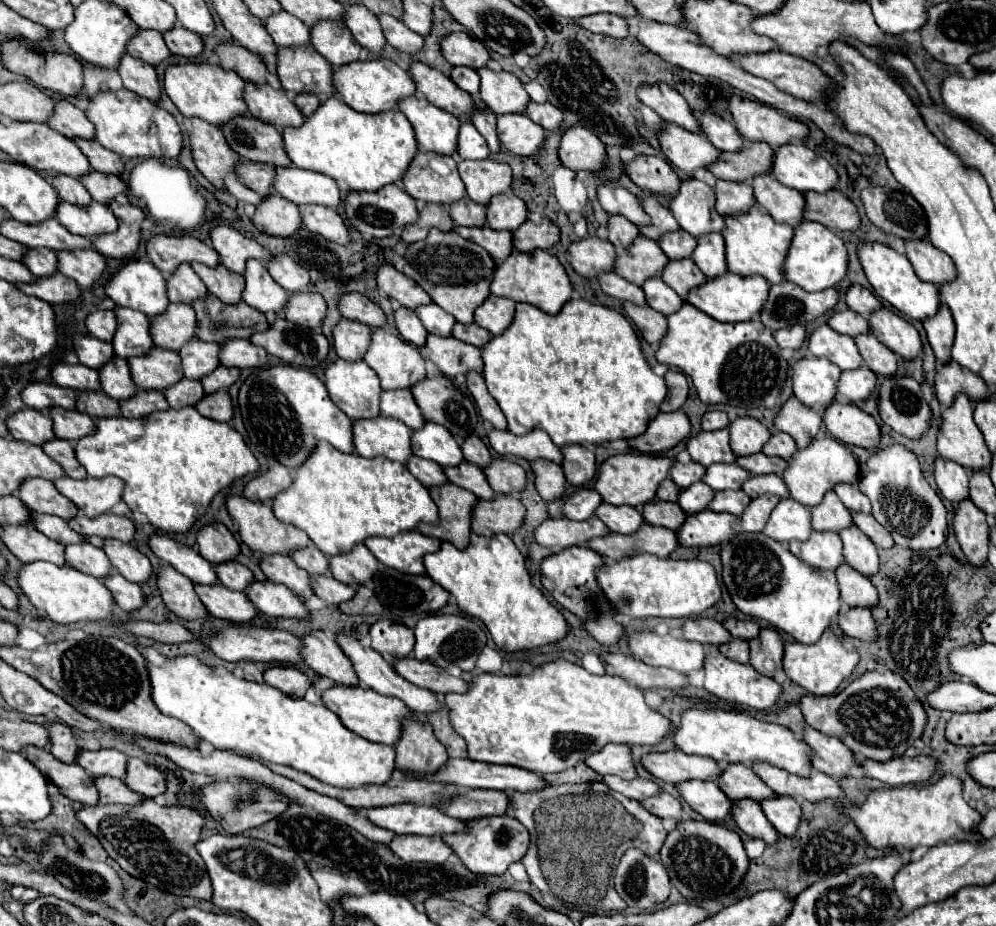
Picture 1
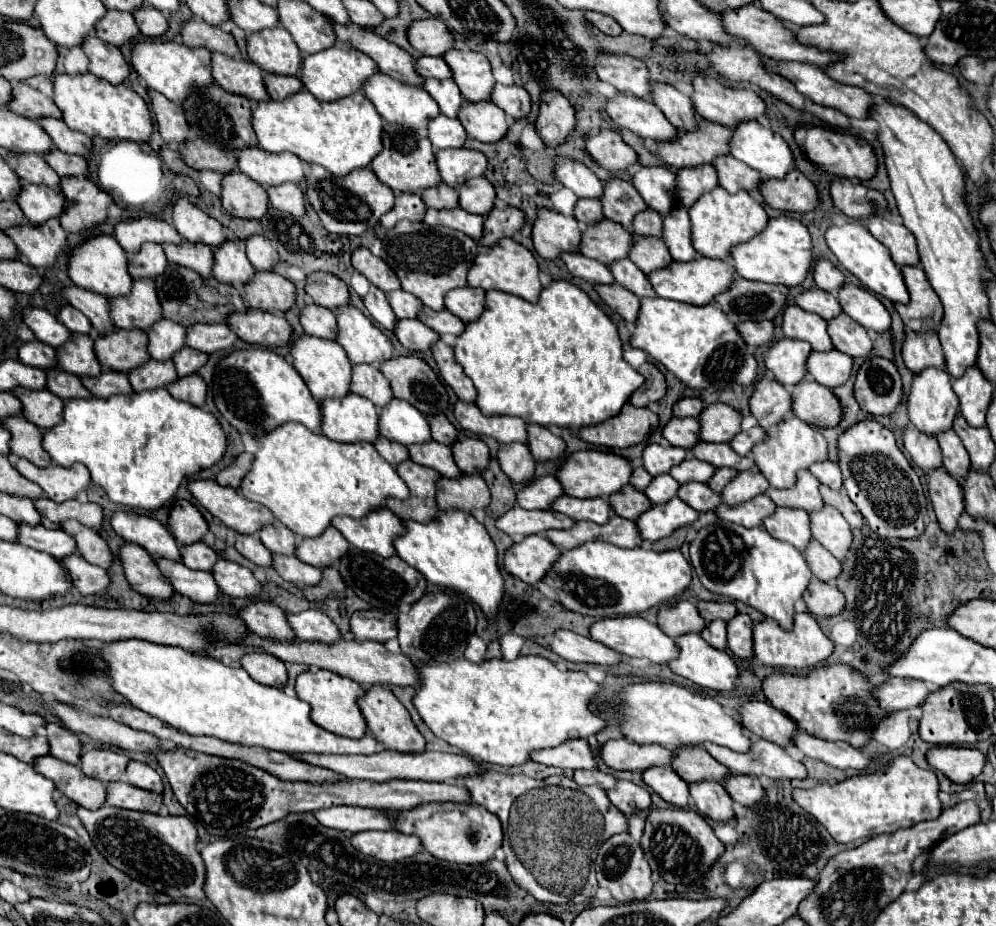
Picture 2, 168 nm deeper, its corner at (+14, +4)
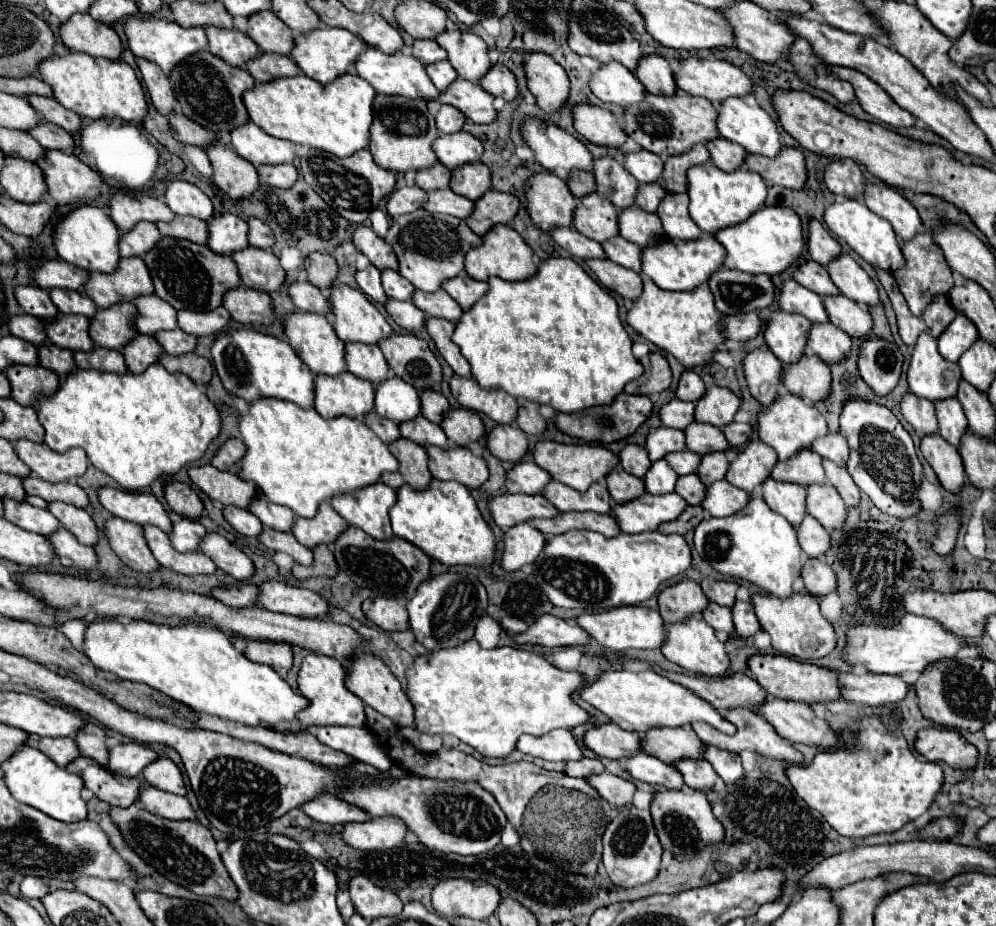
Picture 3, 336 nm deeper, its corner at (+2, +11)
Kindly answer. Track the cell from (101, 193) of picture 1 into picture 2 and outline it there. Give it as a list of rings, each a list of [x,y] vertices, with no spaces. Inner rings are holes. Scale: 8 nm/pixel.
[[[55,148],[53,152],[47,152],[43,158],[59,176],[77,176],[77,178],[87,176],[87,162],[83,156],[65,154]]]

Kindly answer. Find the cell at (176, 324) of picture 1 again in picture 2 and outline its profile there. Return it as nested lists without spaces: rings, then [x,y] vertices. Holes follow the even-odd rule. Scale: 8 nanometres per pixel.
[[[133,280],[129,296],[107,298],[111,320],[117,328],[147,330],[161,318],[161,304],[155,294],[153,280]]]

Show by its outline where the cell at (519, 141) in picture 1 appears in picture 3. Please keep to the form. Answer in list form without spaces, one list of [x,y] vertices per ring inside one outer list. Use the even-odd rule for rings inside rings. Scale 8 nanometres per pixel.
[[[457,79],[445,93],[441,93],[437,101],[457,107],[461,113],[465,113],[465,117],[479,125],[497,119],[493,95],[489,95],[481,85],[473,85],[471,81],[465,79]]]

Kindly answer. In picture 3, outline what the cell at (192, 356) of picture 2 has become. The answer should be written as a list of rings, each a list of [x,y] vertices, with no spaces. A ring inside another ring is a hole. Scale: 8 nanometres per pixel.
[[[175,329],[173,333],[159,333],[157,341],[163,345],[163,349],[169,355],[187,355],[187,353],[195,353],[197,349],[197,337]]]

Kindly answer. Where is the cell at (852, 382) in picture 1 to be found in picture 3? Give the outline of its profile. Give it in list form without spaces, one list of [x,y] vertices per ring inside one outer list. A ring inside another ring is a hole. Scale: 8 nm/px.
[[[831,323],[813,325],[809,331],[809,341],[807,341],[807,351],[809,349],[827,365],[841,363],[851,353],[851,337],[847,333],[841,333]]]

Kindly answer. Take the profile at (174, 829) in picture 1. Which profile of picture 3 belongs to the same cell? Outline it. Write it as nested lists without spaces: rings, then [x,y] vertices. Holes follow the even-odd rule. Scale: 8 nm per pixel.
[[[137,805],[131,807],[111,807],[109,809],[111,821],[119,827],[125,843],[157,873],[167,877],[169,881],[183,885],[191,889],[197,895],[213,895],[223,897],[229,901],[237,899],[237,887],[233,885],[227,869],[223,867],[223,861],[219,857],[219,851],[215,847],[213,833],[209,827],[193,821],[171,821],[157,817]]]

